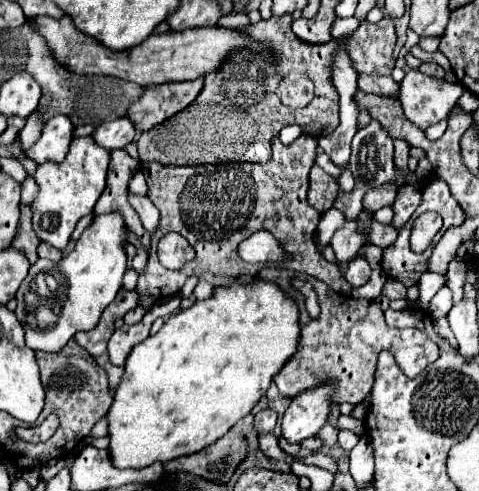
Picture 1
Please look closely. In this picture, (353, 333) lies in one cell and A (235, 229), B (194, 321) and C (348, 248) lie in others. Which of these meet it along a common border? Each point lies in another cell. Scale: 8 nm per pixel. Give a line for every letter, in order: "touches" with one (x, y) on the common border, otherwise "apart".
A: touches (318, 279)
B: touches (296, 348)
C: apart

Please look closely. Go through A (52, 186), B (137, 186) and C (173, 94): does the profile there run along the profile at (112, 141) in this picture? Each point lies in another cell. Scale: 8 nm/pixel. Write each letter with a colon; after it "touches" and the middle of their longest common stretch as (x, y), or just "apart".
A: touches (100, 144)
B: apart
C: touches (131, 122)

